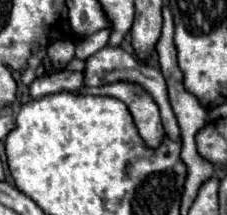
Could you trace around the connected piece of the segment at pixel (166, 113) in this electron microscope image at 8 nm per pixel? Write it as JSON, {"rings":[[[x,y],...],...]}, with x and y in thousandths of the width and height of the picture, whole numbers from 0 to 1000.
{"rings":[[[463,214],[454,233],[436,233],[427,251],[392,260],[383,288],[374,288],[374,400],[445,400],[445,391],[480,391],[480,381],[515,381],[515,372],[559,372],[559,381],[604,381],[621,391],[665,447],[674,465],[700,484],[700,512],[709,512],[709,558],[718,558],[718,586],[727,586],[727,614],[744,623],[753,651],[780,651],[797,633],[797,595],[780,577],[780,549],[753,512],[753,484],[744,484],[744,456],[736,456],[736,400],[727,400],[727,363],[709,344],[709,326],[656,307],[656,298],[630,298],[612,288],[604,270],[586,270],[577,251],[559,251],[542,223],[489,223],[489,214]]]}

